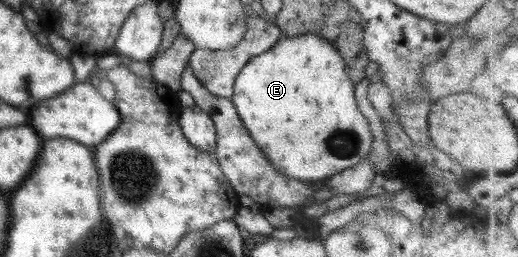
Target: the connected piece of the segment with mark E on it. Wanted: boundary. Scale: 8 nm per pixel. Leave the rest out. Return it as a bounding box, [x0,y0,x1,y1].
[230,34,372,181]

